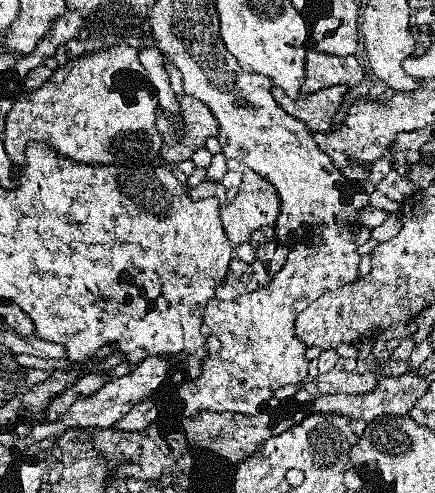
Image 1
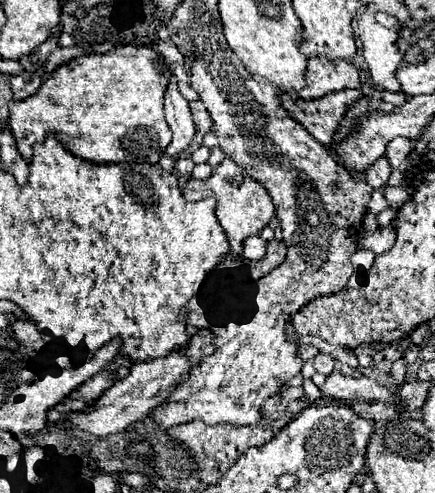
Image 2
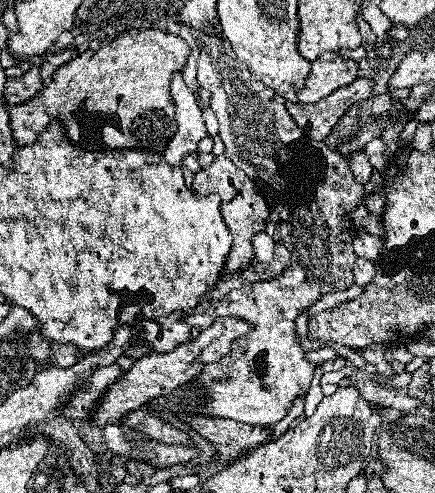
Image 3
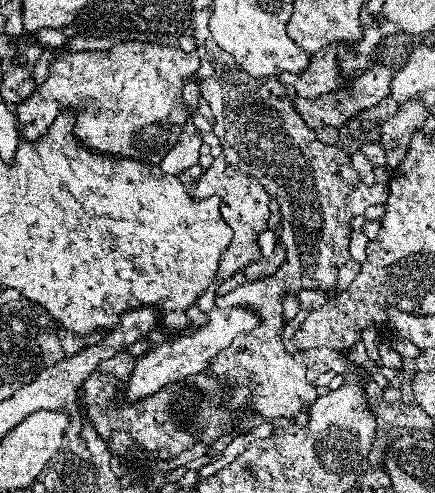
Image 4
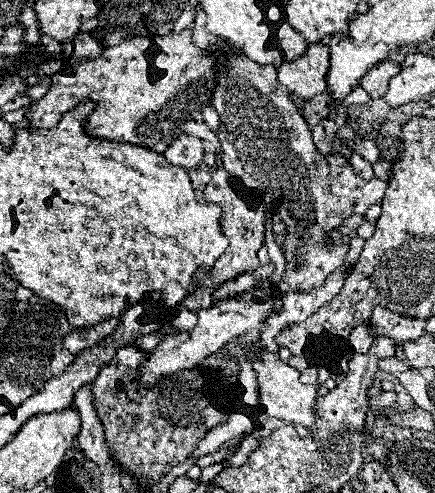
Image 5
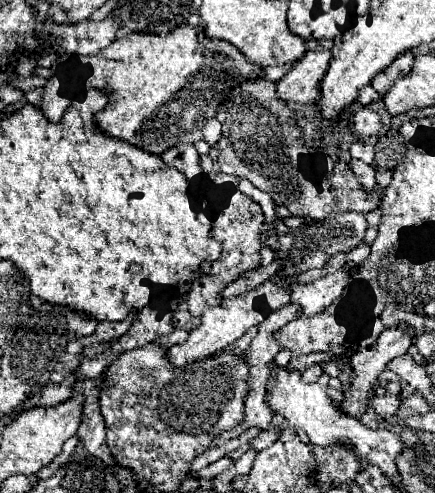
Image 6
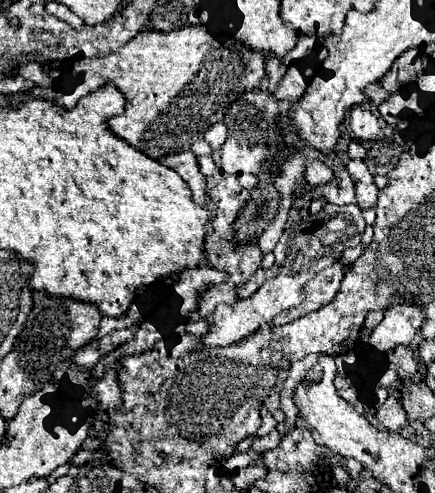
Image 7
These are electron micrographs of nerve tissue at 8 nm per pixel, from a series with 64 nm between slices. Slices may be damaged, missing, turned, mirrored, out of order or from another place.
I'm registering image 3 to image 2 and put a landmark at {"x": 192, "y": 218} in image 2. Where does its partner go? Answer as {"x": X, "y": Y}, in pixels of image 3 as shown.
{"x": 197, "y": 215}

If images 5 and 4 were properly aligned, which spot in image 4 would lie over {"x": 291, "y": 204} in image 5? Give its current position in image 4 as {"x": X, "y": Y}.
{"x": 293, "y": 191}

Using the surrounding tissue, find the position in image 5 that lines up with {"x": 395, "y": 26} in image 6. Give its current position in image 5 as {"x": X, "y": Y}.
{"x": 389, "y": 26}

